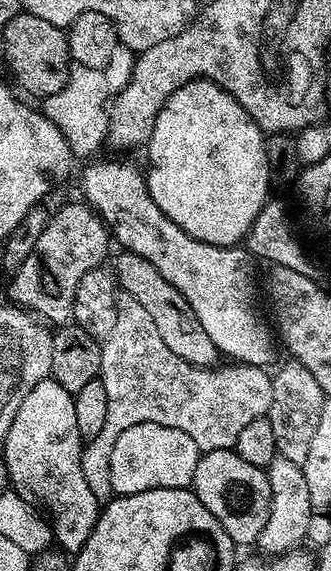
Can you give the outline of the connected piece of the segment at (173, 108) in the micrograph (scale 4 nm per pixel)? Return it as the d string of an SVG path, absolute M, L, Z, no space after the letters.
M191 79L186 85L178 87L176 92L165 101L163 109L158 113L151 135L147 136L148 169L146 168L146 178L149 195L157 203L158 209L170 221L176 222L190 237L196 238L200 242L209 243L212 246L237 246L247 236L248 230L254 225L254 221L258 217L258 213L270 198L270 192L268 192L270 172L268 170L268 154L264 148L265 142L265 132L261 131L259 125L248 116L246 109L242 109L242 105L238 105L238 101L230 93L226 93L216 83L210 82L209 79Z

